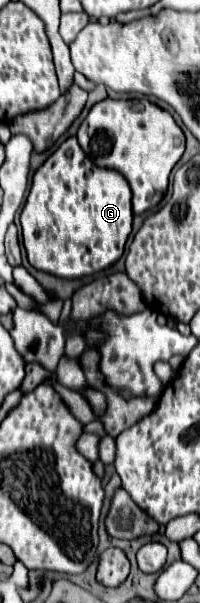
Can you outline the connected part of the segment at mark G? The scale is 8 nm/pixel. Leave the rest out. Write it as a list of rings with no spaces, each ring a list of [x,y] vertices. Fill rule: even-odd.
[[[67,138],[33,176],[29,196],[21,212],[23,246],[33,268],[59,278],[83,278],[109,268],[121,258],[131,234],[131,220],[131,188],[127,180],[115,170],[97,168],[83,154],[77,138]]]

